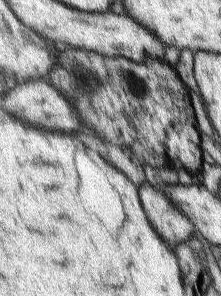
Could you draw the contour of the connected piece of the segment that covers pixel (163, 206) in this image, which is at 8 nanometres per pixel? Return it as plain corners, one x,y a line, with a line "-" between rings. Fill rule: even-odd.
147,182
138,186
141,194
141,204
145,208
145,214
149,210
149,222
153,230
169,244
169,248
177,248
183,244
181,240
189,240
195,232
194,223
181,210
177,210
160,188
155,188

